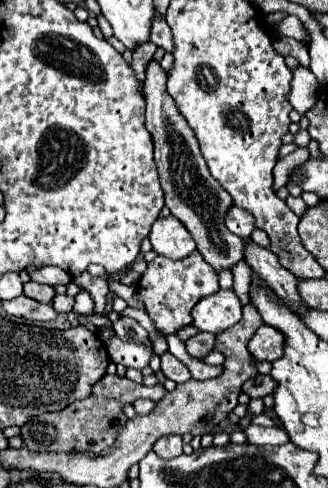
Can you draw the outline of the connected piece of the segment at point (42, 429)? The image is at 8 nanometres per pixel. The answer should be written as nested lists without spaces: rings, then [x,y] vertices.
[[[105,375],[101,381],[97,381],[97,385],[93,387],[93,393],[87,399],[73,401],[63,411],[43,413],[41,417],[29,419],[21,427],[21,437],[31,451],[39,451],[39,453],[59,453],[59,451],[63,453],[77,453],[77,451],[79,453],[81,451],[101,453],[103,449],[109,449],[113,445],[113,441],[117,439],[119,427],[123,427],[127,421],[127,417],[121,411],[123,405],[127,403],[131,405],[139,397],[149,397],[149,399],[153,397],[155,401],[159,401],[165,393],[167,391],[161,385],[145,387],[145,385],[129,381],[127,377]]]

